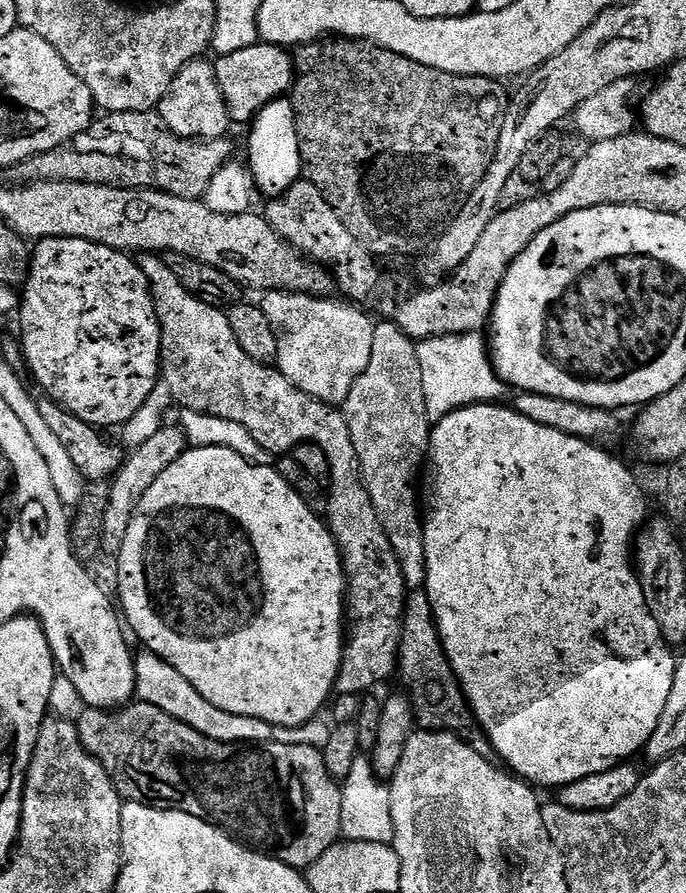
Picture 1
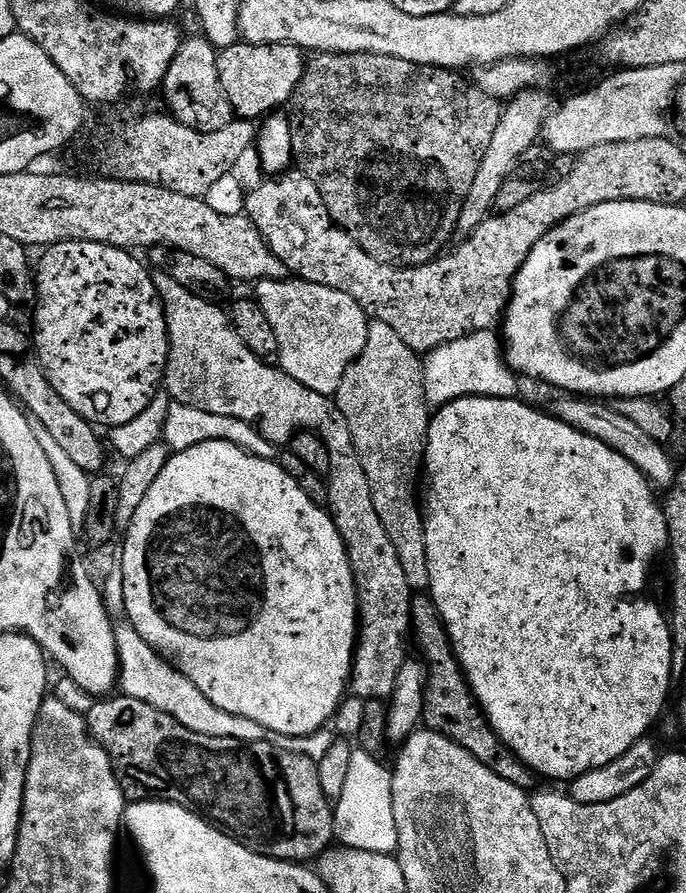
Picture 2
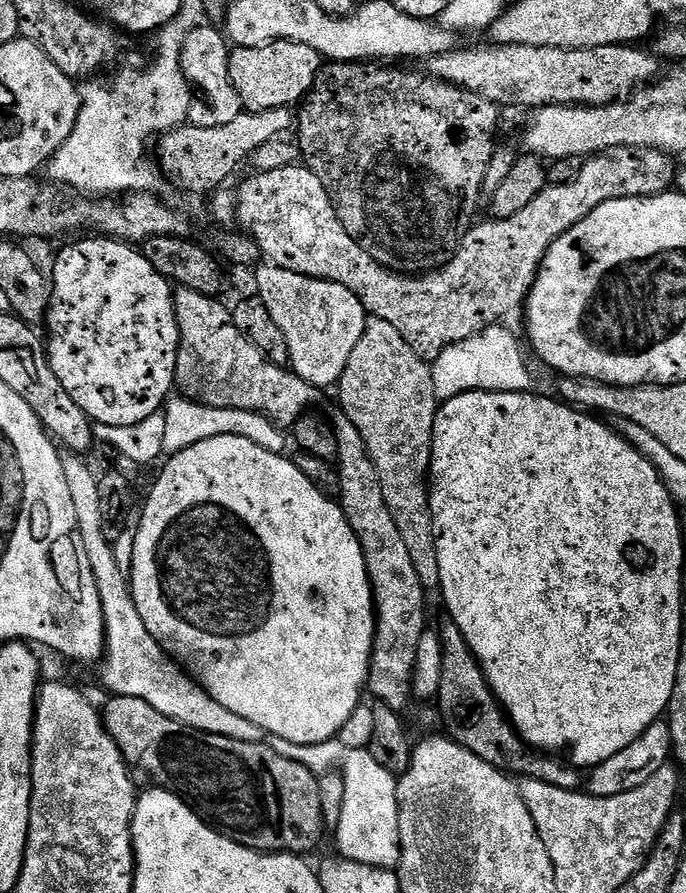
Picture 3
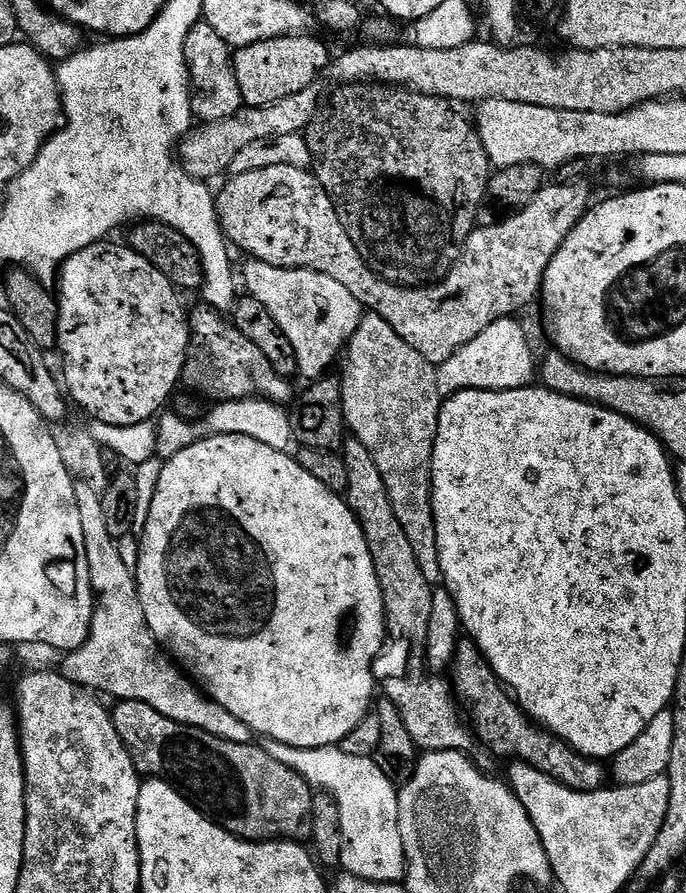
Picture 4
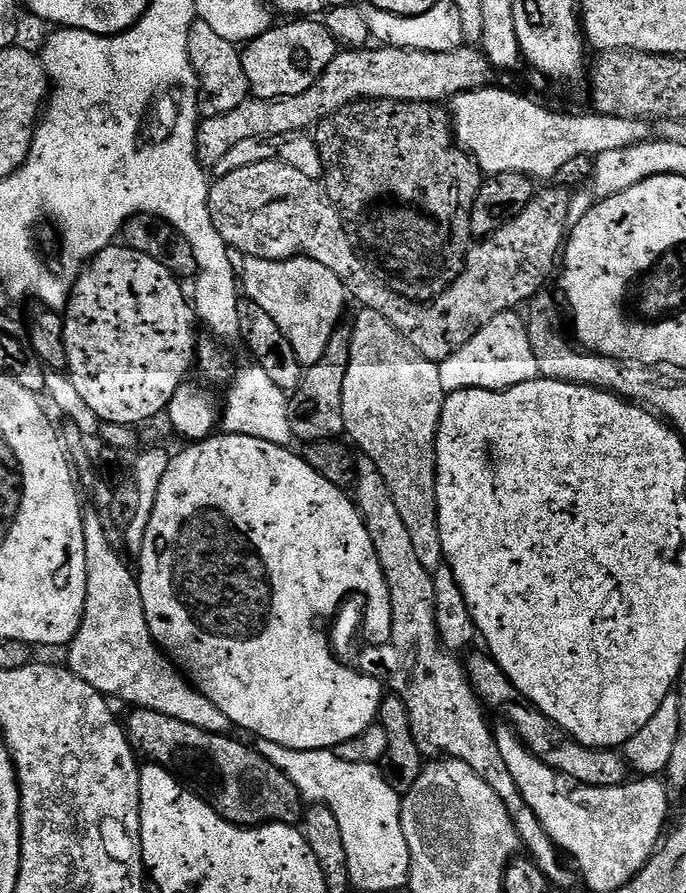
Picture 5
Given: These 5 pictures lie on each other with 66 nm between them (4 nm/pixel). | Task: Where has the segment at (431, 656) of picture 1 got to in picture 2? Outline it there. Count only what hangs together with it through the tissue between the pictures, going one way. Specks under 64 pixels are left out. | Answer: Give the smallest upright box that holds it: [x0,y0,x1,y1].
[412,594,534,790]

